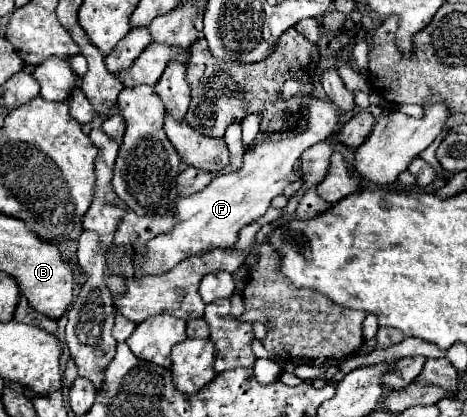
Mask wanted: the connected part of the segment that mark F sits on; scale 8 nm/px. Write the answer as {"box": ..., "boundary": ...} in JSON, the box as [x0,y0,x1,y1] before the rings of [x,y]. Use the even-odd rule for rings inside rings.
{"box":[142,98,338,274],"boundary":[[[312,98],[308,112],[304,114],[308,128],[294,132],[272,132],[264,134],[264,138],[252,146],[244,154],[244,166],[234,174],[216,176],[204,190],[192,196],[178,196],[174,216],[176,224],[170,232],[154,236],[144,254],[142,270],[144,274],[164,274],[172,270],[178,262],[202,256],[214,248],[232,248],[238,240],[238,230],[252,220],[266,214],[272,198],[280,196],[282,190],[296,180],[296,164],[302,152],[308,146],[314,146],[320,140],[326,140],[328,134],[336,130],[338,114],[334,104],[328,104],[320,98]]]}

